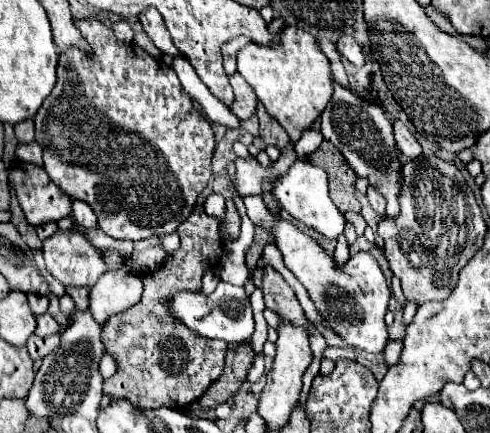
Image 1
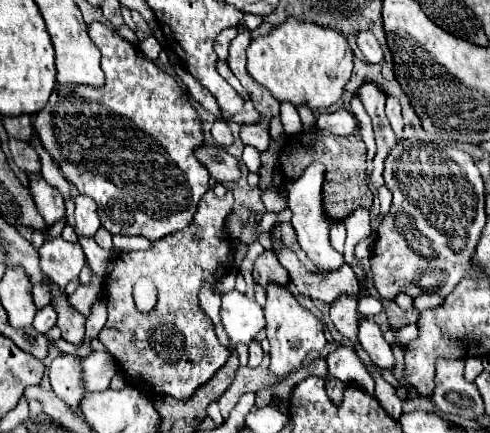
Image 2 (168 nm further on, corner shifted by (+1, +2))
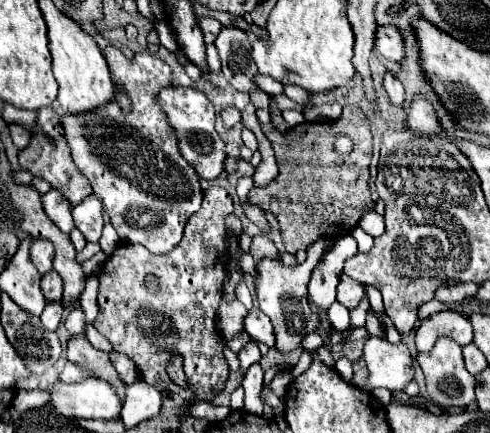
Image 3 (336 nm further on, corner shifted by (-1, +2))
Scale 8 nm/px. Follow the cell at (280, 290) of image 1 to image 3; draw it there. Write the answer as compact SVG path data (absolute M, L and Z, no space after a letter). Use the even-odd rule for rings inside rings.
M265 234L251 238L251 250L249 252L255 260L259 260L259 256L277 256L279 258L279 252L277 252L273 240L269 240Z

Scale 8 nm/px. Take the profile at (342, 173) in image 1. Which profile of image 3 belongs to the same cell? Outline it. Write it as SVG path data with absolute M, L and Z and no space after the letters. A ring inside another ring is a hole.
M343 106L343 114L333 122L303 122L287 132L279 132L273 124L261 126L269 138L275 154L279 174L265 186L253 186L249 200L263 210L275 214L283 236L285 250L295 254L295 248L307 248L319 238L339 238L351 232L359 218L373 208L369 192L369 160L371 160L371 132L369 122L359 106ZM337 132L349 132L355 142L351 154L337 154L333 138Z

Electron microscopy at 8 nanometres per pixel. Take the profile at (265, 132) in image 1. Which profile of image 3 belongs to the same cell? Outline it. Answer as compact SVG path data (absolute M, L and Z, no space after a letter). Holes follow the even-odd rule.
M225 26L219 32L215 46L221 58L223 76L229 80L229 84L241 92L255 90L253 76L257 74L257 66L251 58L251 42L247 38L247 32L241 28Z

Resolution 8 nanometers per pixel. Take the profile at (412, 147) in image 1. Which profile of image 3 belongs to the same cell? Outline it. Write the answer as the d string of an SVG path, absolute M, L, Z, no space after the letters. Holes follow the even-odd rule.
M385 72L385 76L383 76L383 86L385 86L385 90L387 90L387 94L389 94L391 102L393 102L395 106L403 106L405 92L403 92L403 86L401 86L401 82L395 78L395 74L391 74L391 72Z

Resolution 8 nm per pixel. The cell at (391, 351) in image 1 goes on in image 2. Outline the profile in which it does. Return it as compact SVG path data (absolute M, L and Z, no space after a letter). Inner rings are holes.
M411 324L411 326L401 326L399 330L387 330L385 332L385 340L389 344L409 344L411 340L415 340L417 336L417 326Z

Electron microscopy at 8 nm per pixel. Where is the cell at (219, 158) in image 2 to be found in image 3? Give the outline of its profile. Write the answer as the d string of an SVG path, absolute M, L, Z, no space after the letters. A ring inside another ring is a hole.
M171 84L167 88L161 88L161 92L157 96L157 104L167 114L169 126L173 128L173 132L177 136L177 146L179 146L181 156L195 168L195 172L201 178L207 178L207 180L217 178L221 174L223 162L225 162L225 144L219 138L219 134L215 132L215 110L213 110L213 104L209 102L209 98L195 88Z

